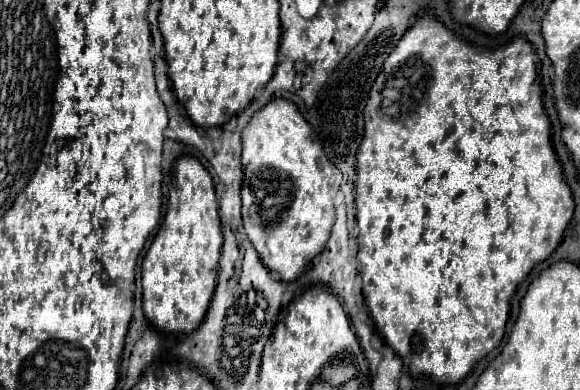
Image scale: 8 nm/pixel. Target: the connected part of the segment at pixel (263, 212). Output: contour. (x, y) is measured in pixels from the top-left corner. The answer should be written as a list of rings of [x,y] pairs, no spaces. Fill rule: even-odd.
[[[275,97],[261,111],[257,111],[243,129],[243,221],[249,241],[257,249],[261,261],[271,271],[277,271],[283,281],[295,281],[307,265],[323,251],[333,221],[335,221],[335,197],[341,185],[341,171],[323,153],[319,137],[311,133],[309,123],[299,113],[297,105]]]

